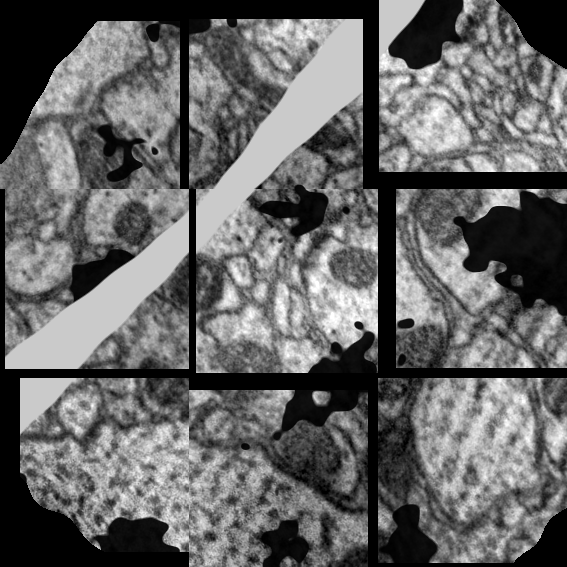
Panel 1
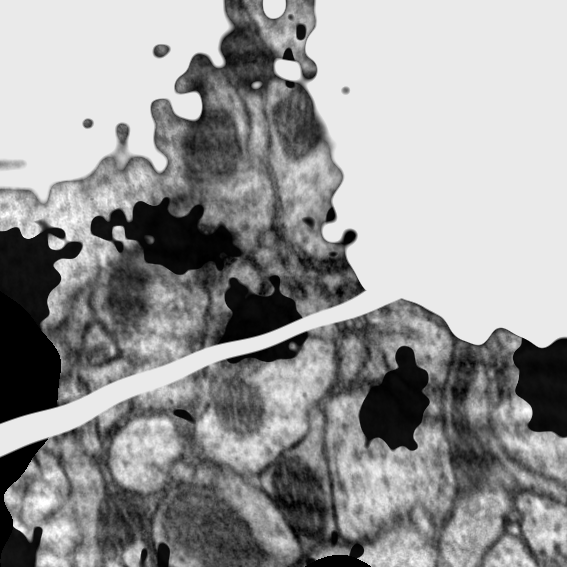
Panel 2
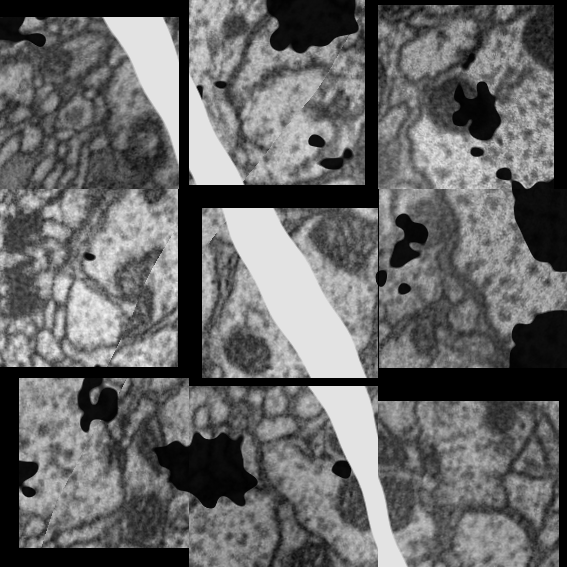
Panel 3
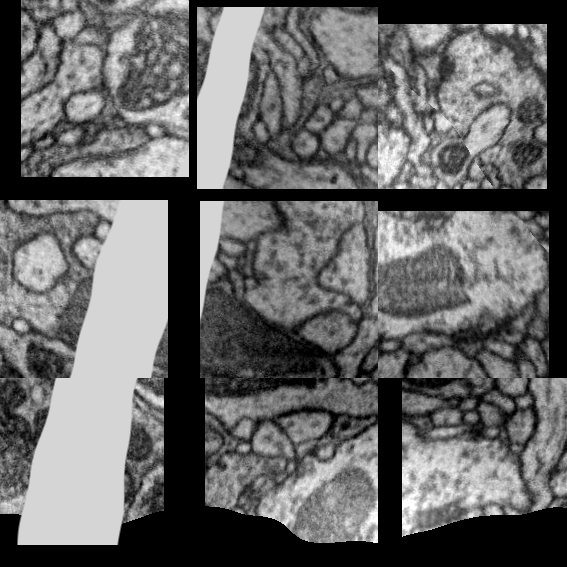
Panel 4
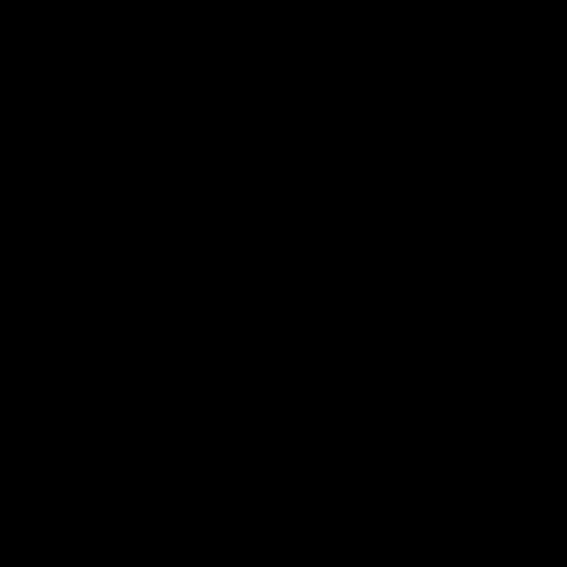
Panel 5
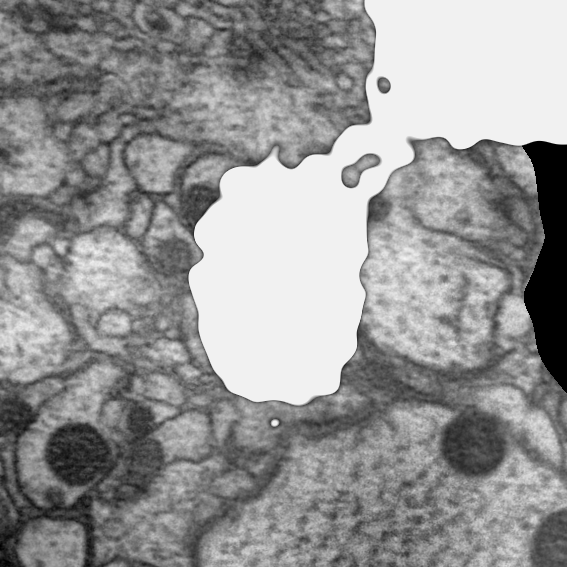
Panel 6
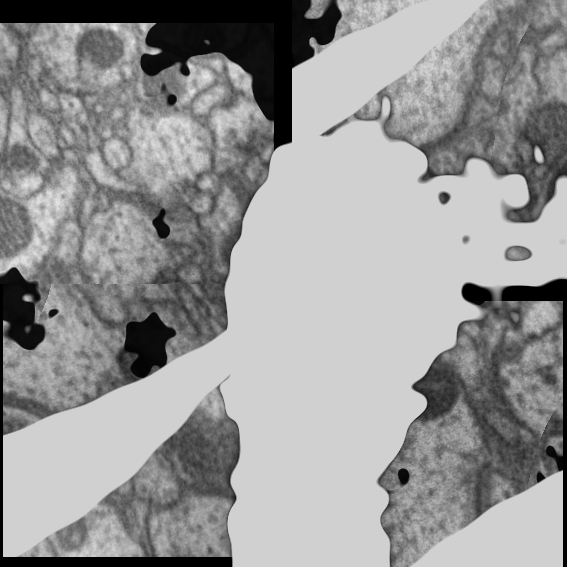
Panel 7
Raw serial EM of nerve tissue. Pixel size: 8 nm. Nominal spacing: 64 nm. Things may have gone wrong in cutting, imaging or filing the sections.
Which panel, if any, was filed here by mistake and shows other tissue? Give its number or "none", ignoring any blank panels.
4

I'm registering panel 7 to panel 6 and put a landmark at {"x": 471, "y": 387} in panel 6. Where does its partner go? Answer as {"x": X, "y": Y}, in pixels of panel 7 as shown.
{"x": 479, "y": 377}

